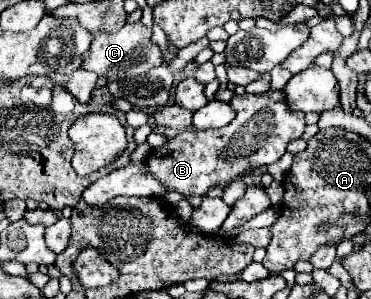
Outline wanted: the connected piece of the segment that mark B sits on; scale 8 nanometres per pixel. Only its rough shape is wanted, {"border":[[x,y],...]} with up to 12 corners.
{"border":[[282,91],[234,95],[236,117],[146,157],[166,191],[204,197],[276,163],[306,127]]}

